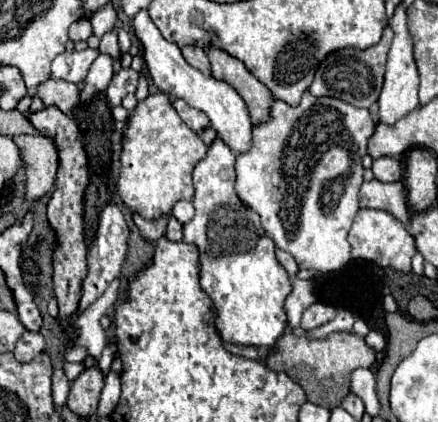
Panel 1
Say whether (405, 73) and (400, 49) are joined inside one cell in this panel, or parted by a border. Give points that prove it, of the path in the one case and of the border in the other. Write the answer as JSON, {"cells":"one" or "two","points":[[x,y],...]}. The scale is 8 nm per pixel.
{"cells":"one","points":[[397,61]]}

